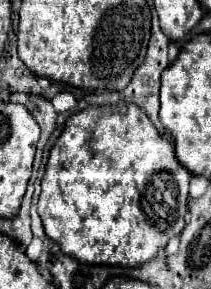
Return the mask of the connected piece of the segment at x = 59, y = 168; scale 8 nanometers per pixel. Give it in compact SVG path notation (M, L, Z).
M119 102L115 106L87 106L71 116L63 134L51 148L41 180L39 216L45 234L59 244L61 252L81 264L141 266L155 258L165 244L185 228L191 174L175 158L173 144L165 140L147 118L145 110Z

